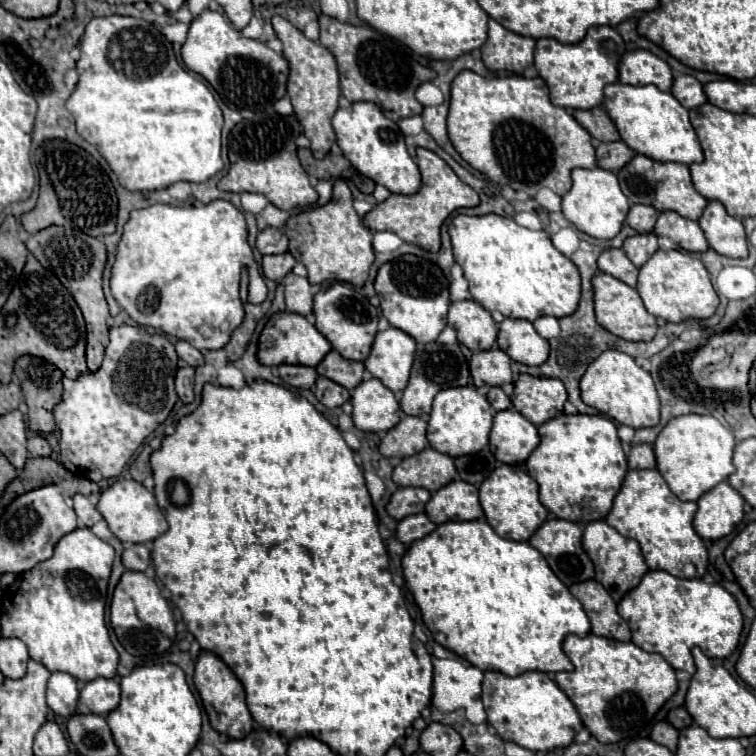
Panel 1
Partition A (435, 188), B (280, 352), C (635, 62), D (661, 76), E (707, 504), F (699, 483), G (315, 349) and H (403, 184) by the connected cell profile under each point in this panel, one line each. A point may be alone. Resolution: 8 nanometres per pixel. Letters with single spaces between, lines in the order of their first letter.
A
B G
C D
E
F
H

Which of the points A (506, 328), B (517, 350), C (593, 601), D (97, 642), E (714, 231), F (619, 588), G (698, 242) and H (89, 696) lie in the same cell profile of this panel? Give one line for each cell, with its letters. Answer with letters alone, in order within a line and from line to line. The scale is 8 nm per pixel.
A B
C
D
E
F
G
H

